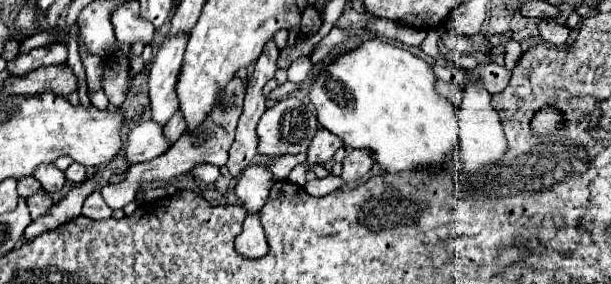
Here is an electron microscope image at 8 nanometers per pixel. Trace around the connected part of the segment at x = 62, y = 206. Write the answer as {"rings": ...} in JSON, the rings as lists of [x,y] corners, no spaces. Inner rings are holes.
{"rings":[[[91,177],[91,179],[87,179],[85,183],[73,187],[63,201],[59,201],[59,203],[55,203],[55,205],[51,207],[51,211],[49,211],[45,217],[33,221],[33,223],[25,229],[23,241],[31,241],[31,239],[39,237],[41,233],[55,229],[57,225],[63,225],[63,223],[67,223],[67,221],[79,217],[79,215],[81,215],[83,201],[91,195],[91,191],[95,189],[95,185],[97,185],[97,181],[95,181],[95,177]]]}

